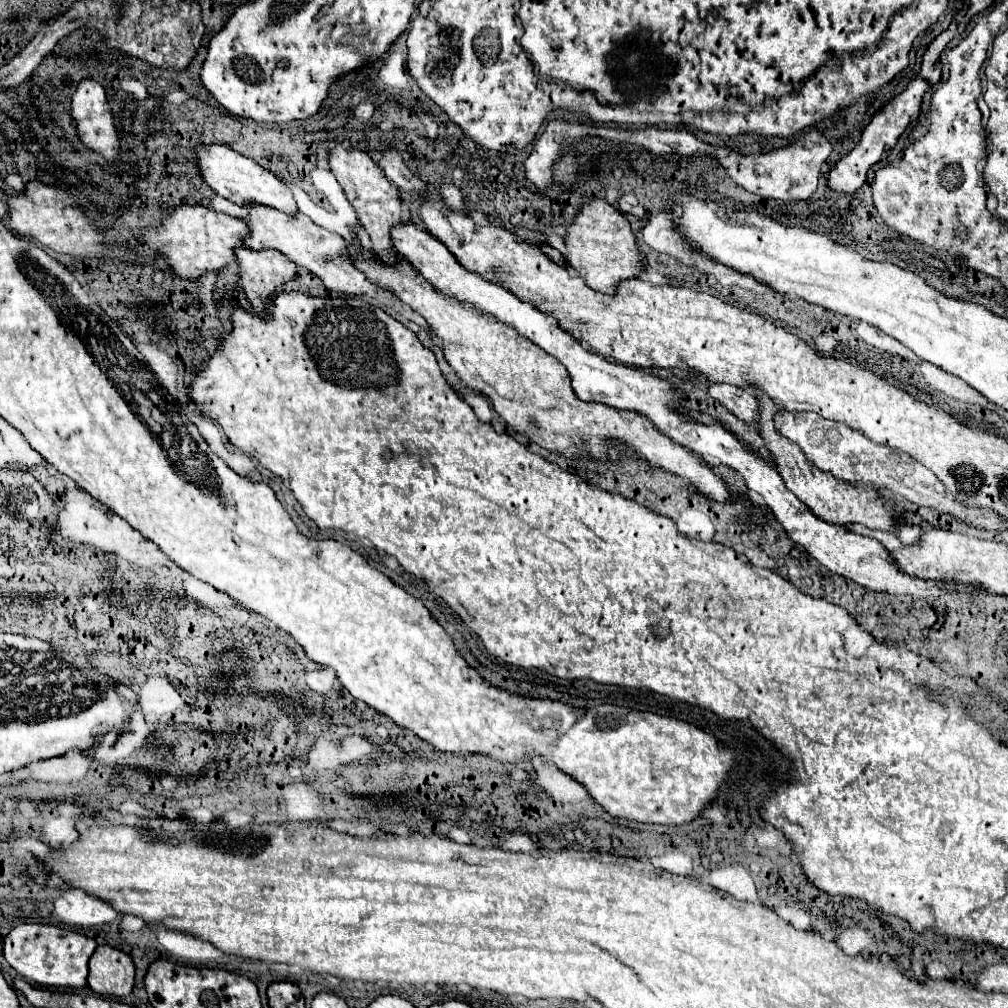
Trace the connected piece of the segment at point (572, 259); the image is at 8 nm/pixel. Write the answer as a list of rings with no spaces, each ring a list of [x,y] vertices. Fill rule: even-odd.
[[[590,200],[582,204],[580,214],[576,216],[574,224],[568,228],[566,234],[566,248],[568,248],[568,266],[576,270],[586,284],[602,294],[614,294],[618,282],[628,278],[638,278],[644,270],[642,252],[636,244],[636,236],[632,234],[630,222],[622,212],[610,206],[604,200]]]

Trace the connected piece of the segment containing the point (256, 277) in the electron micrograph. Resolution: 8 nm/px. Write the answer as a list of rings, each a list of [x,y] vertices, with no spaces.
[[[246,246],[236,250],[240,266],[240,284],[252,308],[266,314],[266,300],[274,296],[278,286],[298,276],[298,266],[278,250],[250,250]]]

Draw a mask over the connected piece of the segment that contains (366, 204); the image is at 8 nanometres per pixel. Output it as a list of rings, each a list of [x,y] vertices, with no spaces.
[[[340,146],[334,148],[332,154],[330,154],[330,170],[334,172],[336,180],[344,188],[348,202],[358,212],[358,220],[364,226],[364,230],[368,232],[376,256],[384,264],[394,266],[398,262],[398,252],[394,250],[390,230],[394,226],[406,222],[404,210],[402,210],[402,202],[400,202],[400,196],[398,196],[398,190],[392,186],[390,180],[384,178],[384,172],[372,162],[372,158],[366,152],[360,152],[360,150],[354,150],[354,148],[350,148],[350,150],[344,150]]]

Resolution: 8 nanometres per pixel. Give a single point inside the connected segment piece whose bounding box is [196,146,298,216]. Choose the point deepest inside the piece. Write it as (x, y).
(233, 176)

